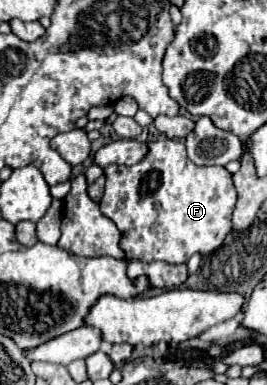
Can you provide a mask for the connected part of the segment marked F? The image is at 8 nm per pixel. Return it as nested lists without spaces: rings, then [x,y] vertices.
[[[179,140],[149,142],[149,154],[135,166],[105,166],[105,194],[101,200],[101,212],[111,218],[123,232],[121,248],[127,258],[143,262],[163,260],[169,264],[183,264],[195,252],[209,254],[217,250],[225,236],[231,232],[231,212],[237,202],[231,174],[223,166],[195,166],[185,152],[185,144]]]

